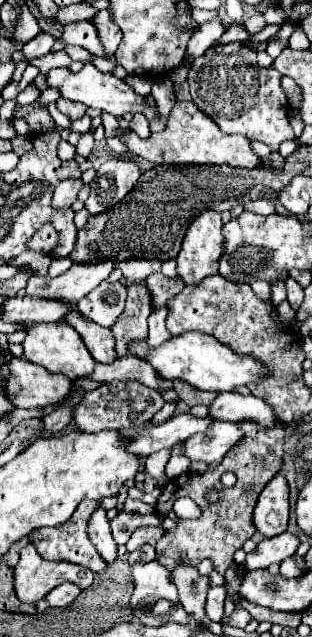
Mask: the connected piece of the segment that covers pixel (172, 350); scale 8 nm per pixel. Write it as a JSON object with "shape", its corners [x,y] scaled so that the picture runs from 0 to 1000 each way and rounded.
{"shape":[[[583,523],[577,529],[545,529],[500,548],[474,545],[468,535],[436,535],[410,542],[410,551],[449,564],[474,564],[526,595],[577,595],[641,614],[750,614],[750,608],[827,598],[853,589],[853,579],[833,567],[808,560],[769,560],[660,523]]]}

